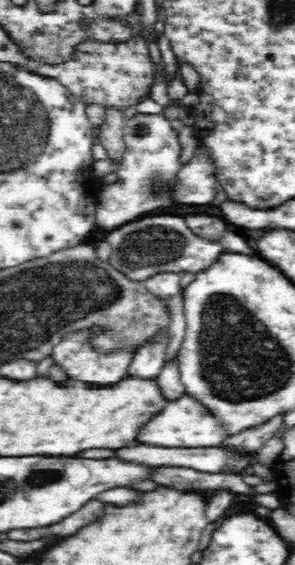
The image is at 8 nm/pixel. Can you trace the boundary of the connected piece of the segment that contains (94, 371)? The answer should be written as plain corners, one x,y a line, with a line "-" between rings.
77,334
73,338
65,338
61,346
53,352
55,364
69,376
69,380
109,386
125,380
127,366
131,362
129,354
113,354
113,358
101,358
101,354
93,354

